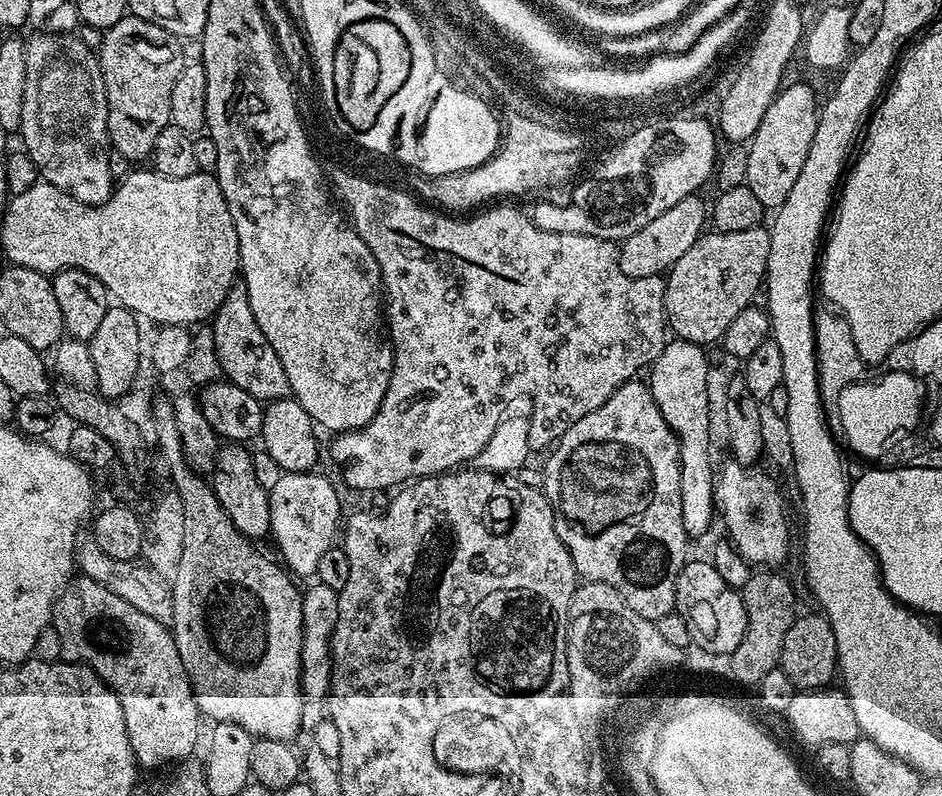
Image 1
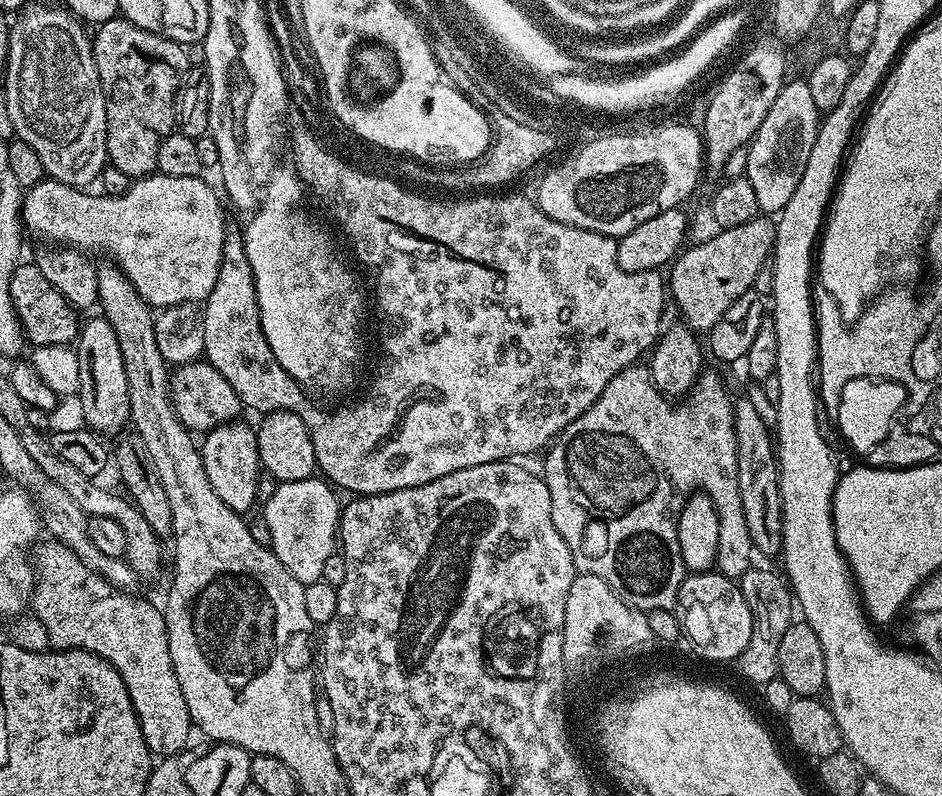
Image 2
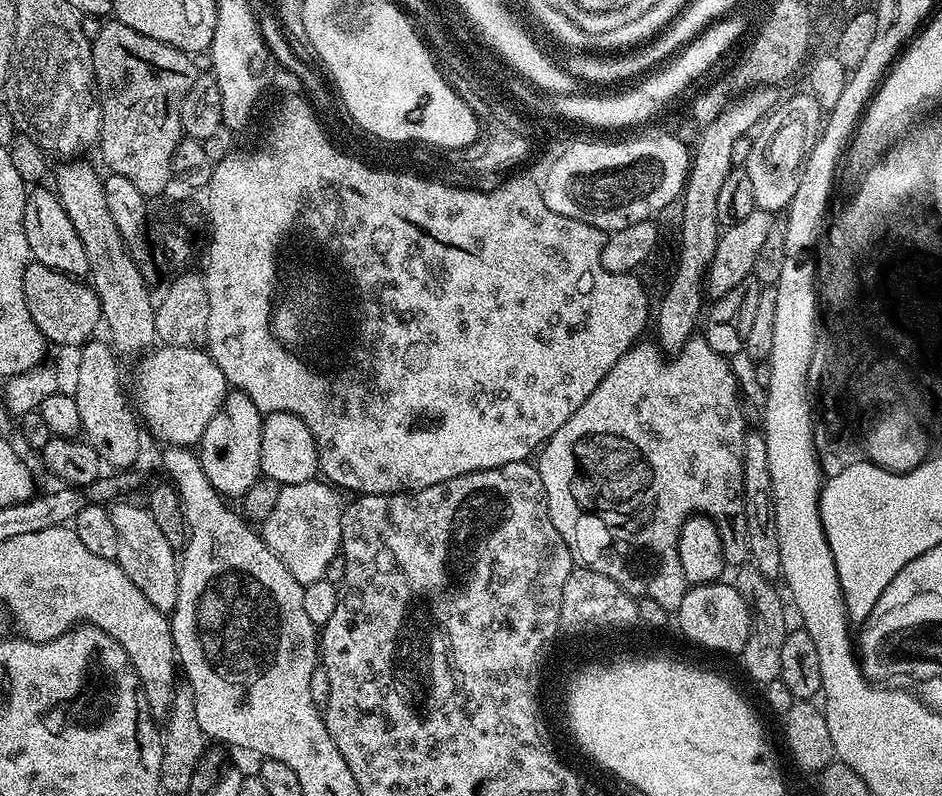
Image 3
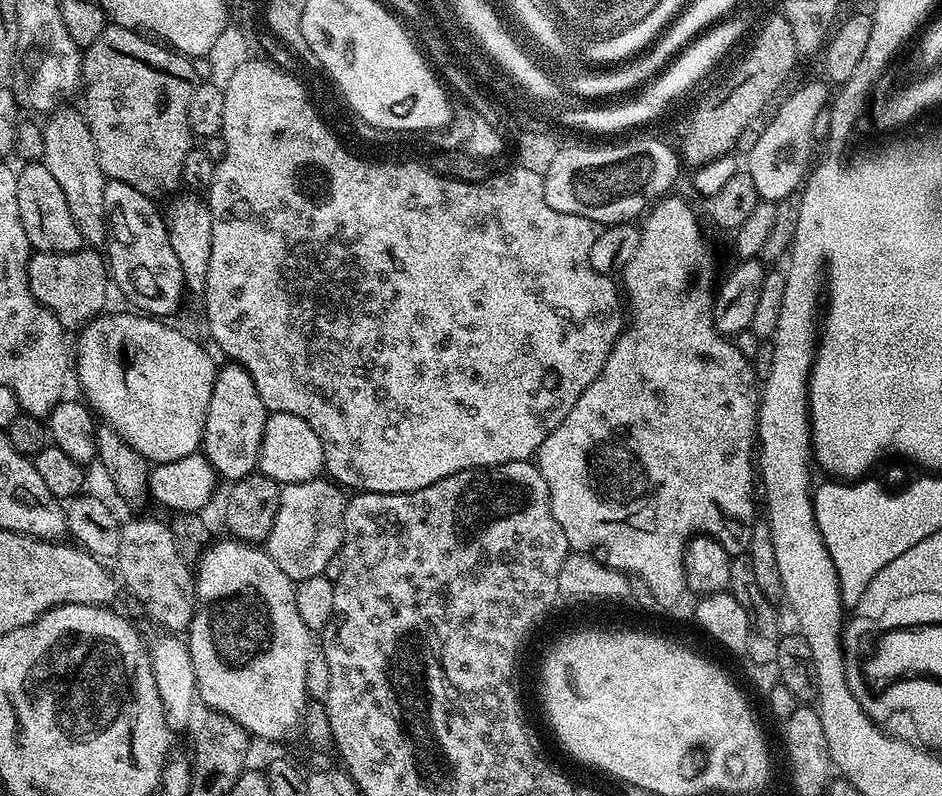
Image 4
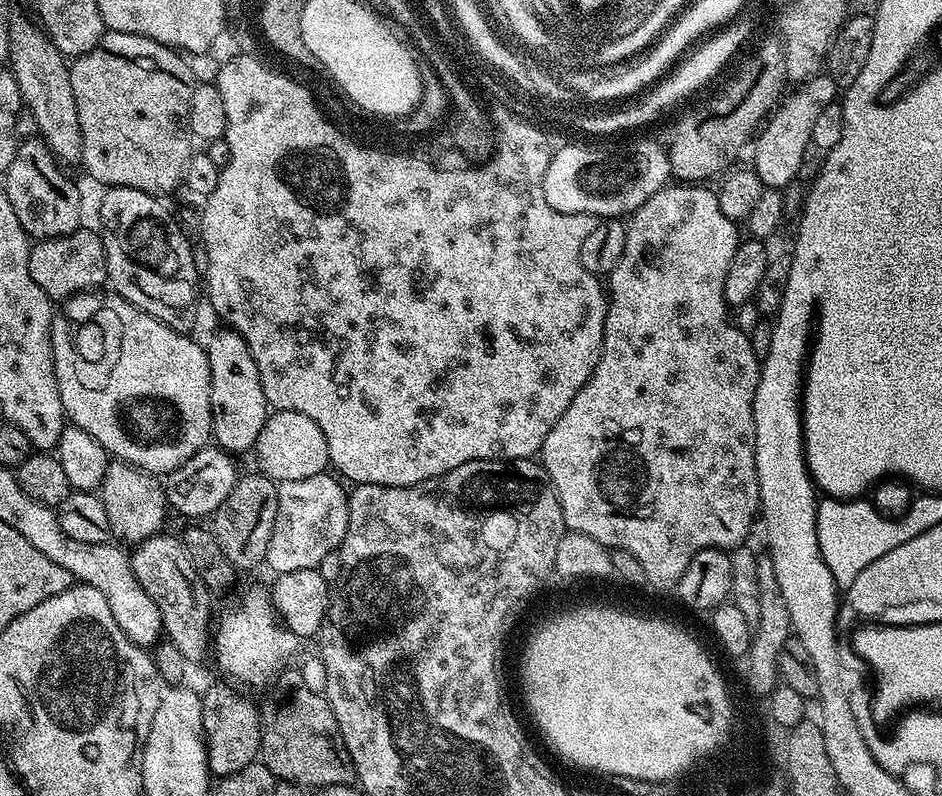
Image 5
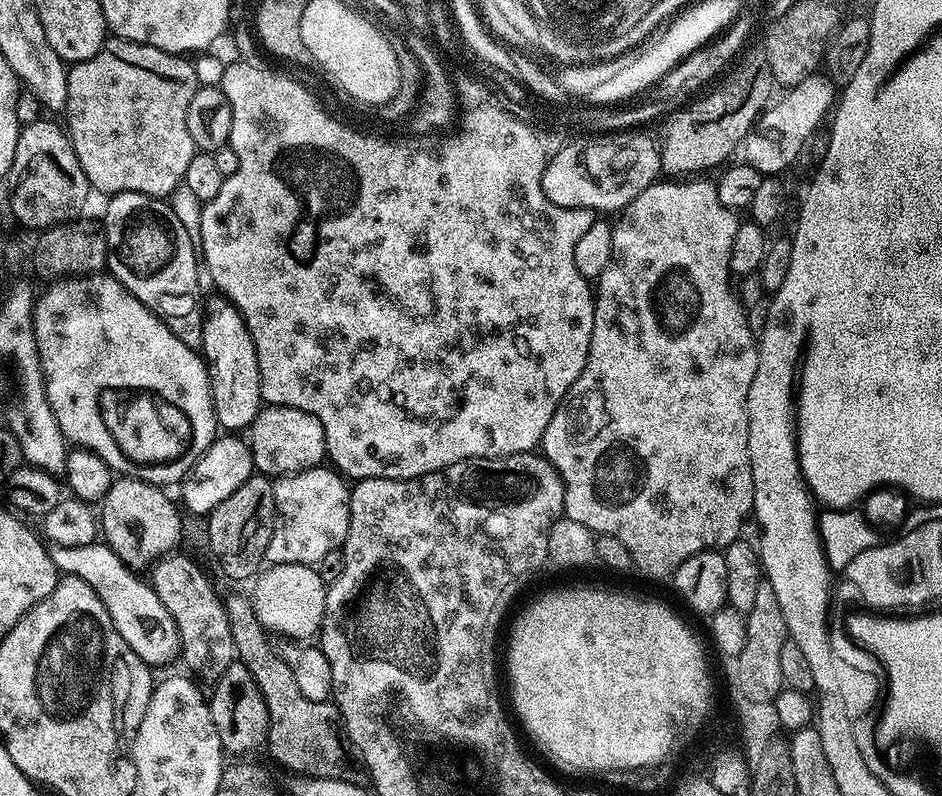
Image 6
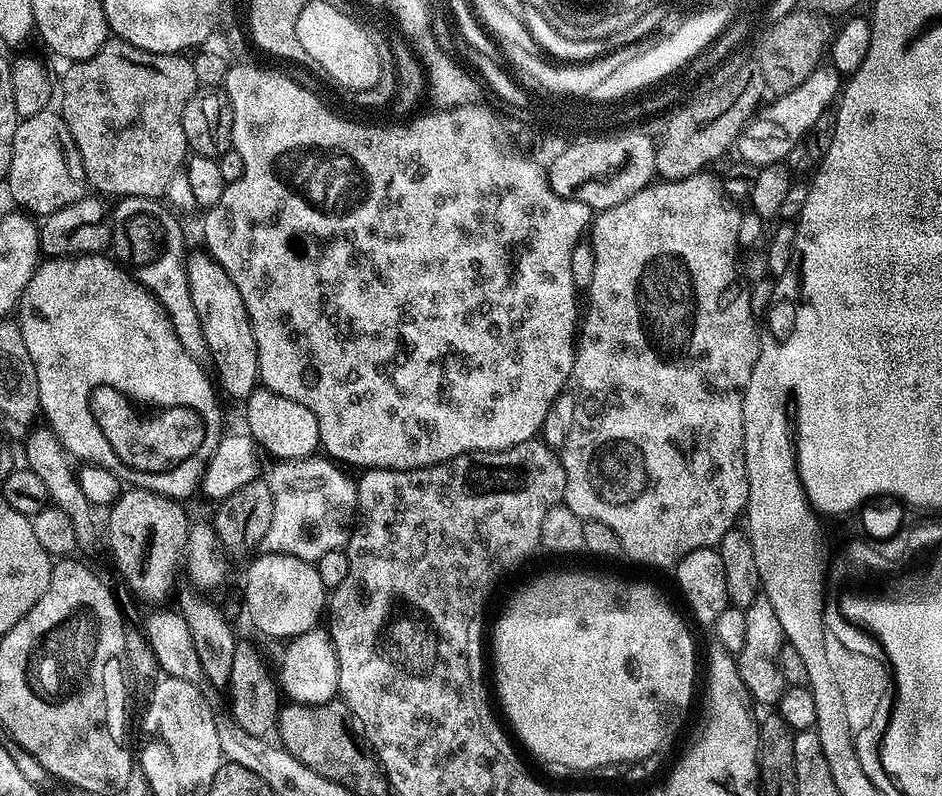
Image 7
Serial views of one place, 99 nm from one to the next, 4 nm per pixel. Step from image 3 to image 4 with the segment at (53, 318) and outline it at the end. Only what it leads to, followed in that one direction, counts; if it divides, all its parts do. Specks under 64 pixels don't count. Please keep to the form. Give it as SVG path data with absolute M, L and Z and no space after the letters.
M82 246L77 252L38 252L28 257L28 285L43 308L56 315L65 330L83 329L90 320L105 311L110 288L109 265L95 247Z

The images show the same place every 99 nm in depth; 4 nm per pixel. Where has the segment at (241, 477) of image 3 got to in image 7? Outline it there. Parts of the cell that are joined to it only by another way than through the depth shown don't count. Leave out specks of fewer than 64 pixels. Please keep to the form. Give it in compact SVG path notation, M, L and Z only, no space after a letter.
M189 251L186 256L185 272L189 278L190 296L202 322L202 334L206 334L206 346L210 346L211 365L217 368L215 379L220 379L219 387L233 396L237 402L247 400L258 386L260 367L258 350L252 333L252 323L246 314L246 302L238 294L238 286L230 282L230 274L207 251Z

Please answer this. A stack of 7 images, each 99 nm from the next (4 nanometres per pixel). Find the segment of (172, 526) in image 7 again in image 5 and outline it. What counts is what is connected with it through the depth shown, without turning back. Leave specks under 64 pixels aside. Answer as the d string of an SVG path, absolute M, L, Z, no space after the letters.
M113 459L106 470L106 478L98 489L100 500L106 506L113 537L125 540L128 546L143 544L161 531L164 519L170 516L164 485L153 473L135 468L123 460Z

